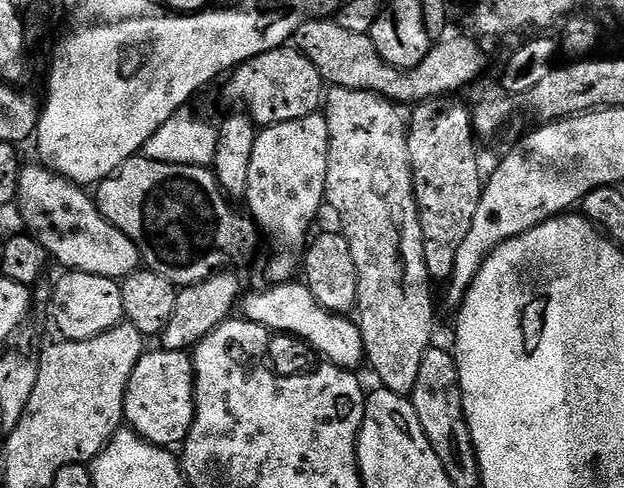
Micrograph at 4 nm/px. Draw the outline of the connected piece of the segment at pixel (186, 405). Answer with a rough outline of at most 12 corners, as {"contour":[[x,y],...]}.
{"contour":[[143,352],[124,421],[149,445],[178,447],[194,422],[194,359]]}

